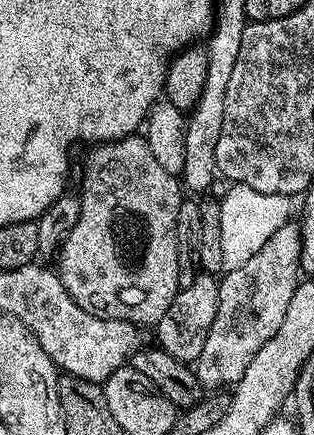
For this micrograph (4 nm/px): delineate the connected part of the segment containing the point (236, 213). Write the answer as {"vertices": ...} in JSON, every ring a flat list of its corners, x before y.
{"vertices":[[242,183,227,186,226,196,220,199,220,245,224,249,224,268,244,265,263,247,264,241,284,224,291,222,291,200,276,193,260,193]]}

